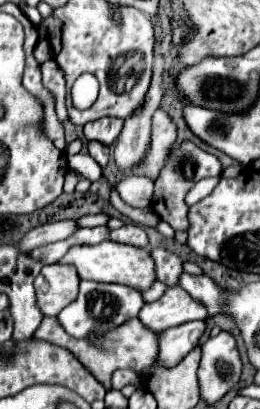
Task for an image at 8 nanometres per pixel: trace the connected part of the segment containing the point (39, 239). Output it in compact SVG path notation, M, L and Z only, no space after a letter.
M64 219L64 221L54 221L54 223L46 223L40 225L36 229L32 229L28 235L24 235L24 239L20 241L20 251L30 253L32 249L40 247L40 245L48 245L48 243L56 243L56 241L64 241L70 235L74 235L78 231L78 221L76 219Z

